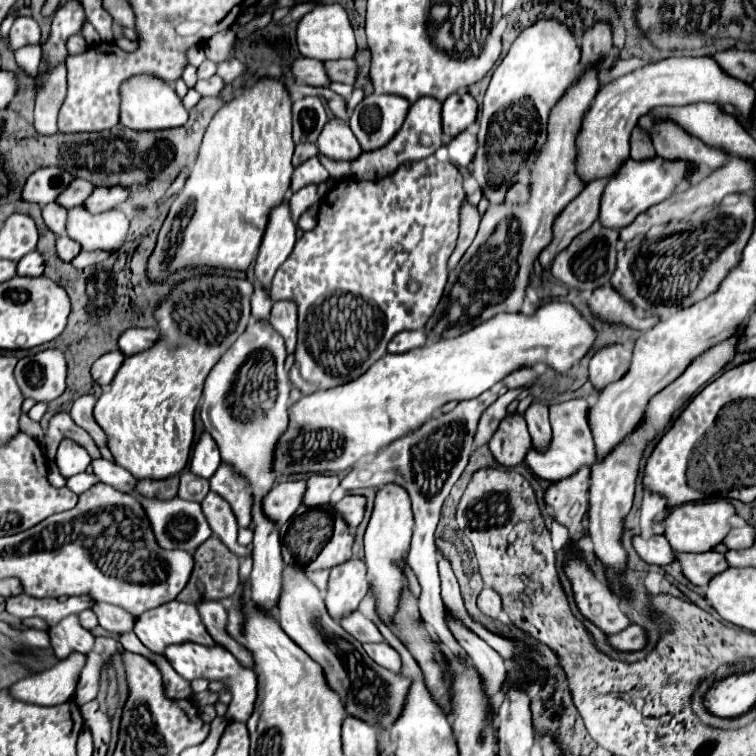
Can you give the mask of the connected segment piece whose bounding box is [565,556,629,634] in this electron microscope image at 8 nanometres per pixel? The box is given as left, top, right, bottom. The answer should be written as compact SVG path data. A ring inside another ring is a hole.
M575 556L569 560L565 572L573 584L575 602L585 618L595 622L607 634L617 634L629 626L627 616L621 612L609 588L591 574L587 564Z

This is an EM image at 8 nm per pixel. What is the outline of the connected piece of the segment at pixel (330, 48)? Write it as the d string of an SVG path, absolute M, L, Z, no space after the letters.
M323 4L315 6L307 12L297 24L297 48L301 56L315 58L315 60L339 60L339 58L353 58L355 54L355 36L349 22L347 12L339 4Z

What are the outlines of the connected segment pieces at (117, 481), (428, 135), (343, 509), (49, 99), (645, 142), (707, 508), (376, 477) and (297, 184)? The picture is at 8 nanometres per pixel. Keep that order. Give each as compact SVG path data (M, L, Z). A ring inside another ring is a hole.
M105 458L91 460L91 468L93 468L93 474L99 478L99 482L105 482L121 492L133 492L133 484L137 480L127 470L113 464L111 460L105 460Z
M423 96L411 104L403 128L397 132L397 136L393 136L393 140L385 148L363 152L357 160L351 162L351 178L355 180L385 178L393 174L401 164L409 164L433 156L439 146L441 146L441 102L431 96Z
M347 494L341 502L335 504L335 510L341 512L341 516L345 518L345 522L351 526L351 528L357 528L365 516L365 502L367 498L365 496L353 496L353 494Z
M65 64L51 66L49 72L37 74L37 78L41 78L39 82L43 82L43 84L41 84L41 88L37 88L33 126L41 134L55 134L57 132L59 108L61 108L61 104L65 100L65 92L67 92L65 76L67 76Z
M635 128L633 134L631 134L631 158L633 160L643 160L643 158L651 158L651 156L655 156L653 144L645 136L645 132Z
M723 498L709 502L687 502L683 506L673 508L661 524L665 528L665 538L669 540L669 544L673 544L675 552L707 552L713 546L721 544L721 540L731 528L729 518L733 514L733 506Z
M485 392L473 400L459 402L449 414L443 414L439 420L425 422L417 432L403 436L389 444L369 466L361 468L355 466L343 480L343 490L355 490L355 488L381 488L385 484L401 484L411 498L413 514L415 514L415 528L413 528L413 542L407 556L407 566L413 570L421 584L421 596L419 596L419 612L425 624L437 634L439 642L449 650L449 654L459 656L461 648L455 642L453 634L447 630L445 624L445 608L443 600L439 596L439 574L437 574L437 546L435 546L435 528L439 522L441 506L445 498L449 496L453 484L459 480L461 472L465 470L469 462L469 454L473 452L473 434L477 428L477 422L493 402L497 400L495 392Z
M317 156L305 160L295 172L293 172L293 180L291 180L291 192L297 192L301 186L307 184L317 184L317 182L325 182L329 176L329 172L325 170L325 166L319 162Z

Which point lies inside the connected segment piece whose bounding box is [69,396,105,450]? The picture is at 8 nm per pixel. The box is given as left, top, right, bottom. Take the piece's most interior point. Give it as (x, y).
(82, 410)

